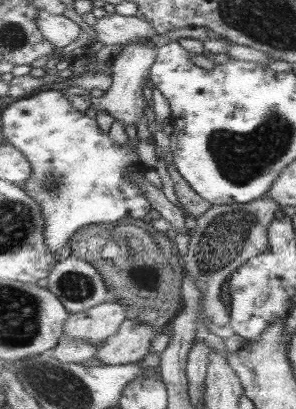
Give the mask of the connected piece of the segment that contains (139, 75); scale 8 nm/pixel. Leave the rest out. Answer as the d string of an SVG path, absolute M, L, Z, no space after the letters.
M138 39L128 42L120 51L112 64L113 85L100 97L90 98L92 106L97 110L107 111L124 126L135 124L144 116L144 86L151 78L151 70L156 60L156 47L160 40Z

